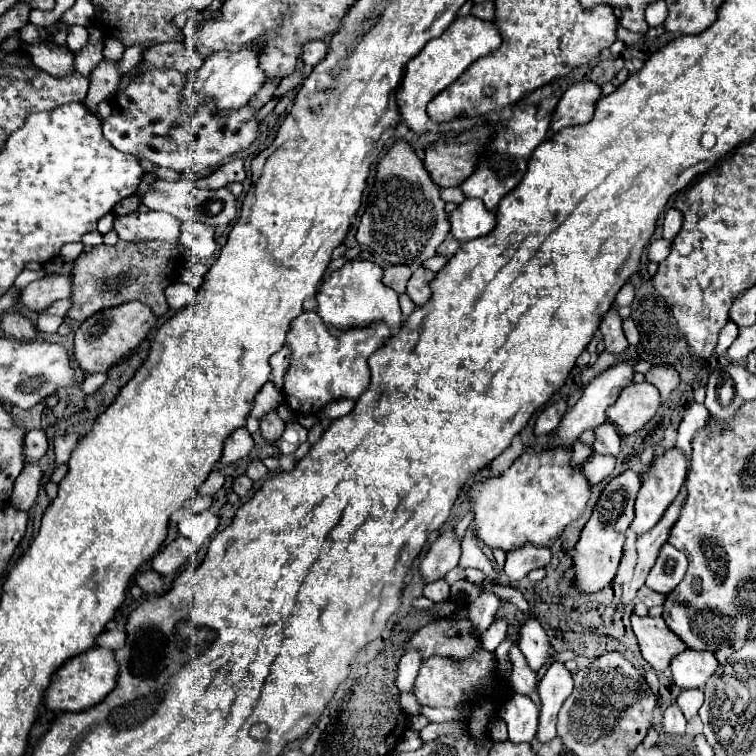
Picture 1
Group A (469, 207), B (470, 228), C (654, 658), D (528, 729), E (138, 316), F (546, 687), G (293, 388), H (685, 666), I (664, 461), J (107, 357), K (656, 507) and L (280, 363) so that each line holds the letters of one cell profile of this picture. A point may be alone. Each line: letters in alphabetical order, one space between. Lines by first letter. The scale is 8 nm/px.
A B
C
D
E J
F
G
H
I K
L

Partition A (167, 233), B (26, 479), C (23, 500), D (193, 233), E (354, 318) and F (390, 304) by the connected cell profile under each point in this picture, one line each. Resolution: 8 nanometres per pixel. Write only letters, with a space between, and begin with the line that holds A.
A
B C
D
E F

